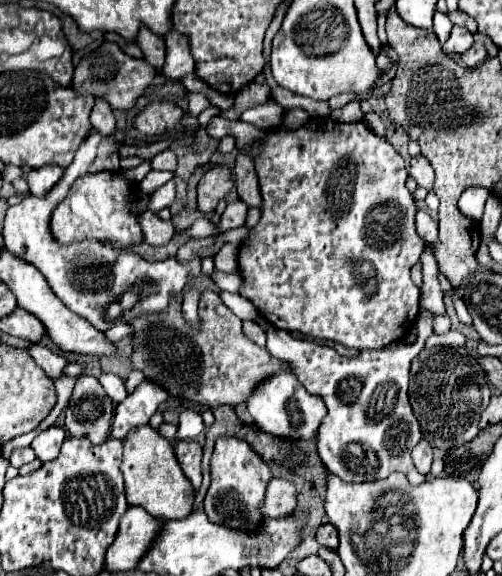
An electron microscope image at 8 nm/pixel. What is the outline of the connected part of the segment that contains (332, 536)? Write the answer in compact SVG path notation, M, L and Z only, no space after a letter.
M322 524L316 532L316 540L322 546L328 546L330 550L336 550L338 548L338 530L332 524Z

